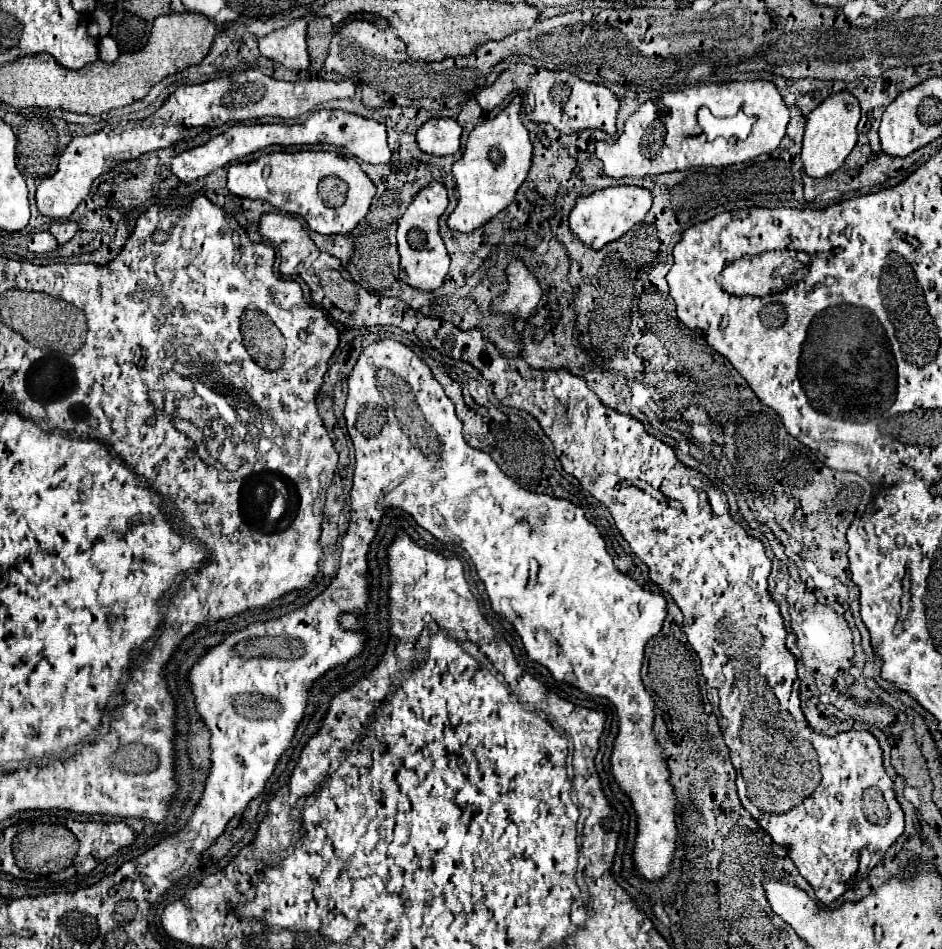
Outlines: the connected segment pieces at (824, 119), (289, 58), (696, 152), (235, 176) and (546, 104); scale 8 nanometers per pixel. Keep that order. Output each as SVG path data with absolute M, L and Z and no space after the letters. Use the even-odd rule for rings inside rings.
M850 92L830 94L818 108L810 112L806 128L804 128L802 154L800 154L804 172L808 176L824 178L844 164L846 156L852 152L858 138L858 132L856 132L858 120L860 120L860 102Z
M296 18L284 28L258 38L260 54L272 58L288 70L304 72L308 68L306 52L306 18Z
M744 80L732 84L702 84L686 88L682 92L666 92L660 98L646 100L624 122L624 132L614 144L596 142L596 156L602 160L604 172L614 178L656 176L674 170L688 170L692 166L730 166L776 150L780 140L784 138L788 120L788 108L772 82ZM700 106L710 108L712 114L721 117L734 116L740 108L746 108L748 114L750 108L750 114L756 116L756 122L746 142L736 142L732 144L732 148L724 148L718 152L718 148L712 148L712 144L702 146L688 140L700 134L700 126L696 122L696 112Z
M270 152L254 162L232 164L228 168L228 190L240 198L270 202L286 214L298 214L314 232L320 232L324 236L348 234L350 230L354 230L358 222L368 214L370 202L376 194L374 182L362 172L360 164L336 152Z
M512 62L508 70L504 70L494 84L486 86L478 92L476 102L484 110L496 108L508 94L520 90L520 96L524 98L526 116L532 122L548 122L556 130L564 134L572 134L584 128L600 128L608 134L616 132L616 114L618 114L618 98L614 92L610 92L602 84L584 82L568 72L552 72L536 66L528 66L524 62Z

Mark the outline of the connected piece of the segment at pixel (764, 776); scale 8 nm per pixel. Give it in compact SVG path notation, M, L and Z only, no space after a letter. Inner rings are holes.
M406 310L406 330L412 330L428 346L476 366L484 378L492 382L494 394L504 406L530 412L552 440L562 468L610 510L616 528L630 544L632 552L648 566L650 580L680 606L686 618L684 632L688 641L698 656L704 656L702 676L708 682L708 690L718 692L718 716L726 720L720 722L720 728L726 746L730 748L730 760L738 772L736 786L742 806L776 844L788 848L792 862L814 888L816 898L830 906L848 890L862 848L870 852L872 866L876 866L886 850L900 838L904 832L904 812L896 800L894 782L882 766L882 748L869 731L851 729L835 737L821 737L806 726L808 722L802 714L796 690L796 686L800 686L796 658L786 648L786 628L780 606L768 592L772 560L766 556L764 544L758 538L748 536L730 516L716 516L710 508L708 494L702 490L708 484L708 478L678 462L674 448L648 434L640 420L604 406L584 378L576 378L566 368L536 370L522 354L506 356L492 340L488 340L482 328L462 332L450 322L424 318L420 312ZM870 788L876 790L878 798L886 800L886 810L884 806L876 806L876 800L864 800L864 794Z

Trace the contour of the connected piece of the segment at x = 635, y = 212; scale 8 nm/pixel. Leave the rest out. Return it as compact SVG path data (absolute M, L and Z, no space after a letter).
M612 186L596 190L588 196L578 196L570 212L570 230L590 248L600 250L604 244L624 236L634 224L642 222L652 204L652 194L640 186Z

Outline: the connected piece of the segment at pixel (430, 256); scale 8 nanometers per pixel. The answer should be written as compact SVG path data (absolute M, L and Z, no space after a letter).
M430 182L424 186L404 212L404 216L398 220L398 254L400 254L400 268L404 272L404 282L412 288L432 292L442 286L444 276L448 274L450 256L446 252L444 240L438 232L438 220L448 208L448 196L446 188L440 182Z

